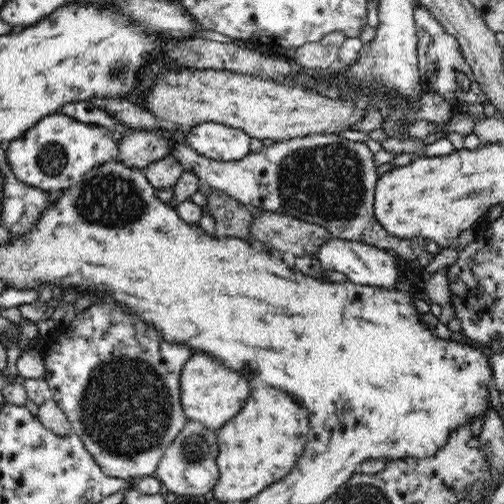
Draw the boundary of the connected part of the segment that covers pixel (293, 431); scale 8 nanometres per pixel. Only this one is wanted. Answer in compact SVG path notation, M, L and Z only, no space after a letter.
M260 388L252 390L240 414L216 431L219 480L211 493L222 502L245 501L292 470L306 446L309 420L306 410L298 408L284 392L276 388Z

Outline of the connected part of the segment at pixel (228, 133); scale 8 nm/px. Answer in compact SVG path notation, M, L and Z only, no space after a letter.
M217 122L194 125L184 131L182 138L200 156L226 162L237 161L250 154L250 139L251 136L242 129Z

